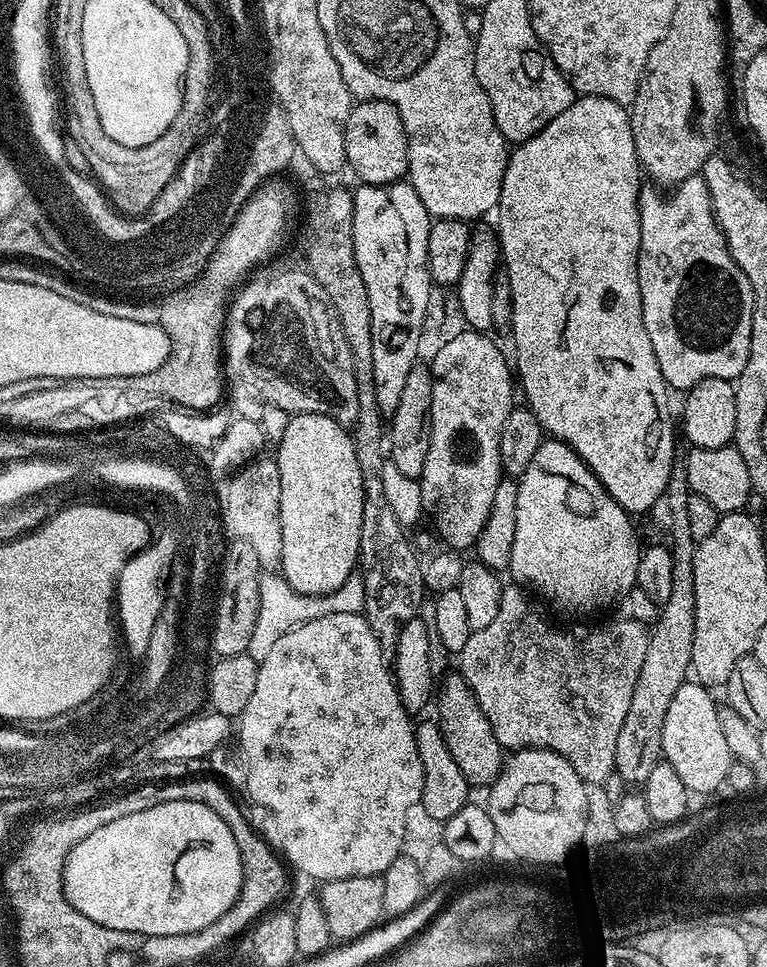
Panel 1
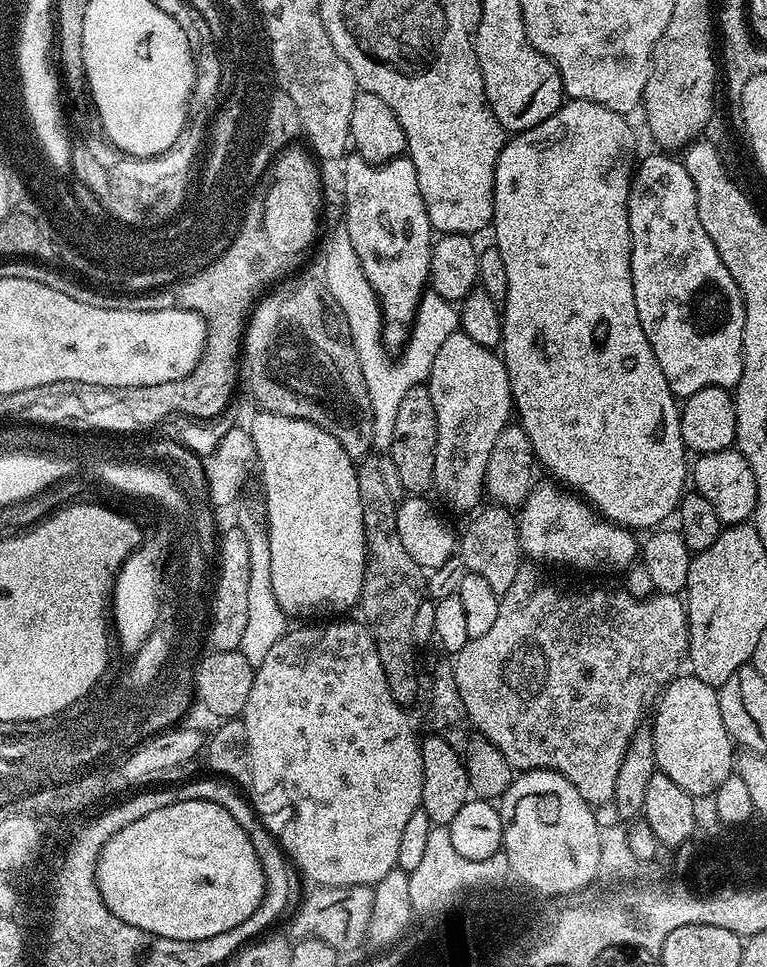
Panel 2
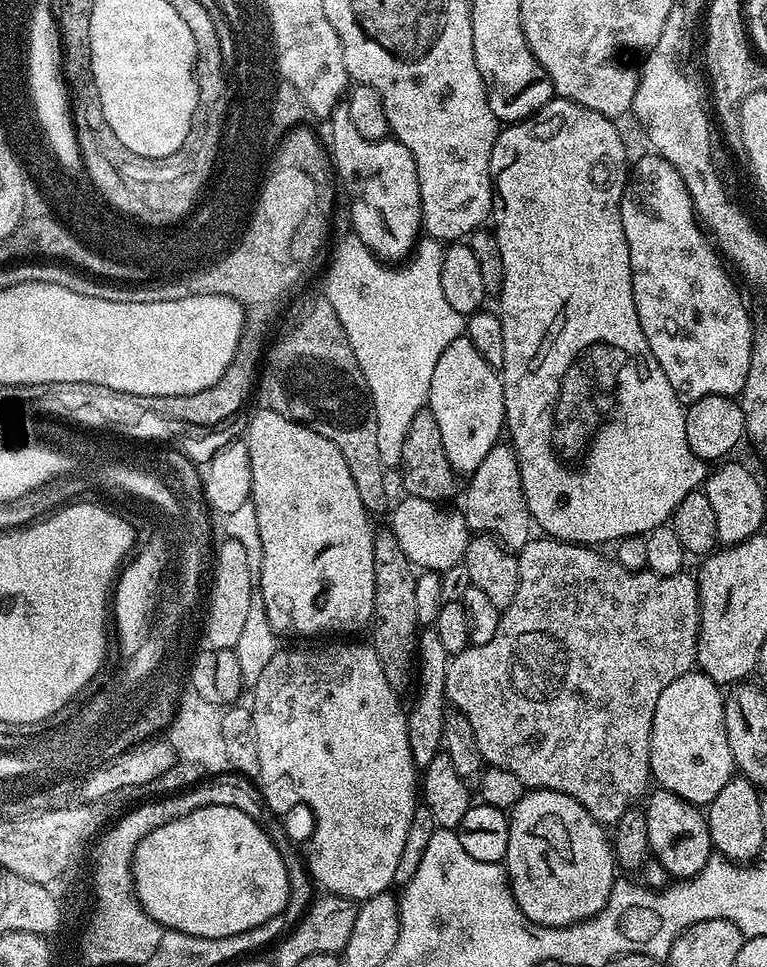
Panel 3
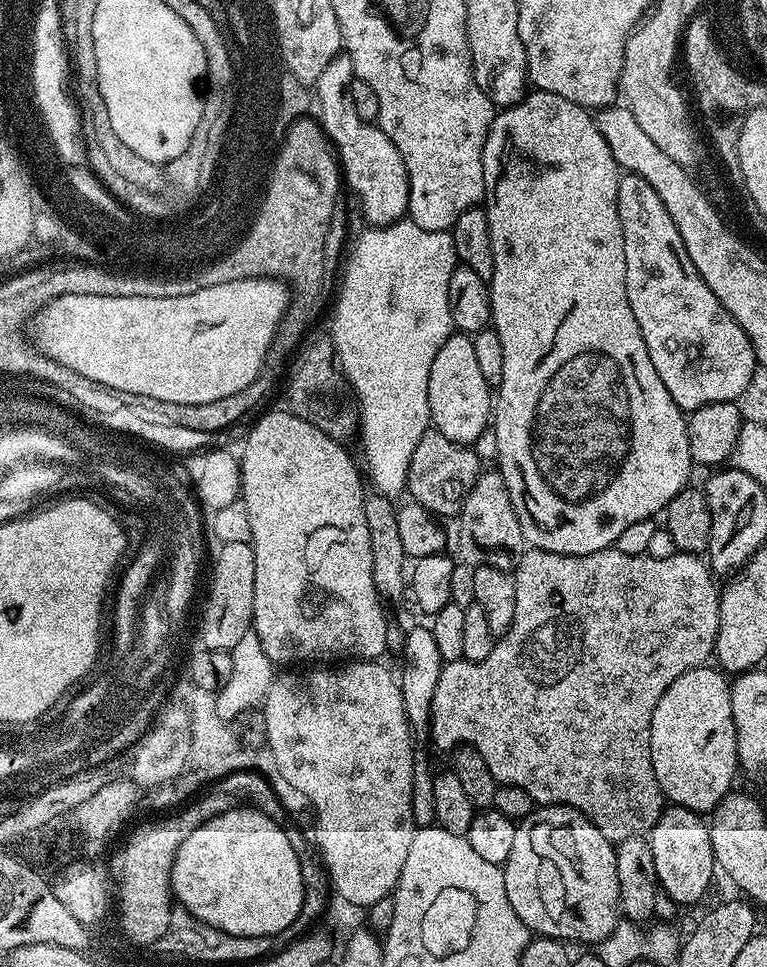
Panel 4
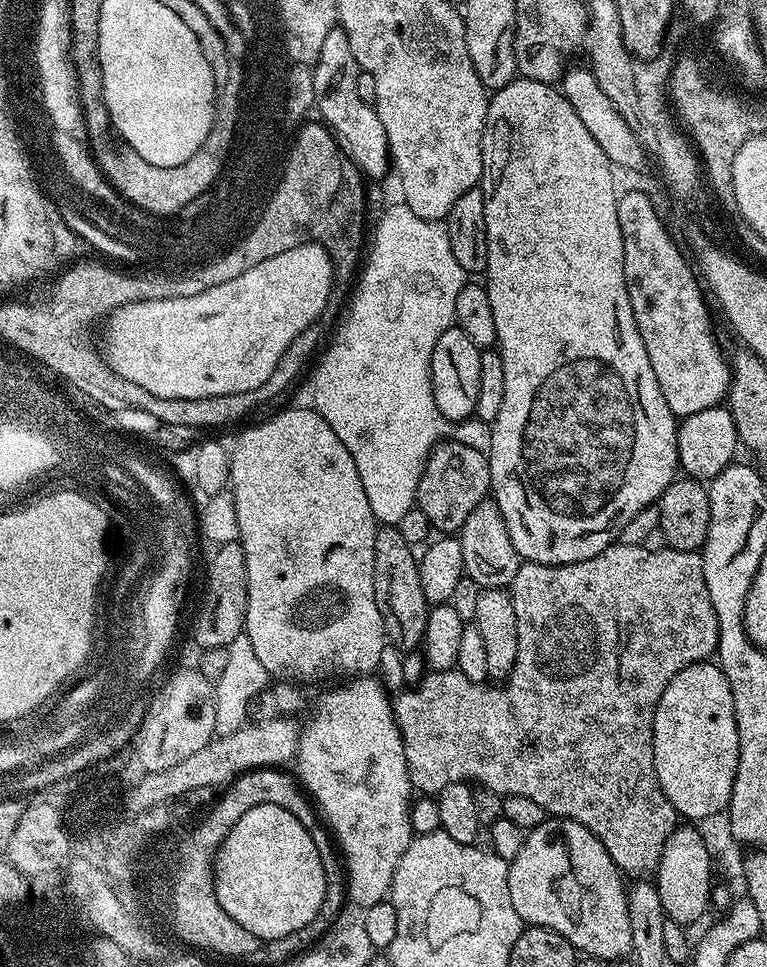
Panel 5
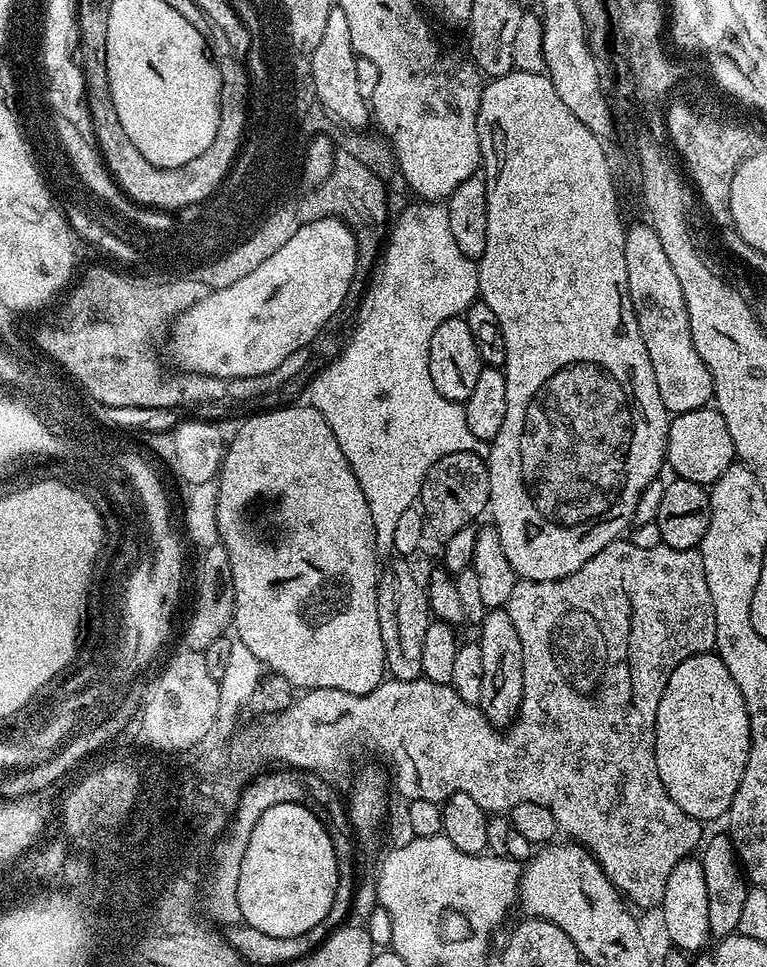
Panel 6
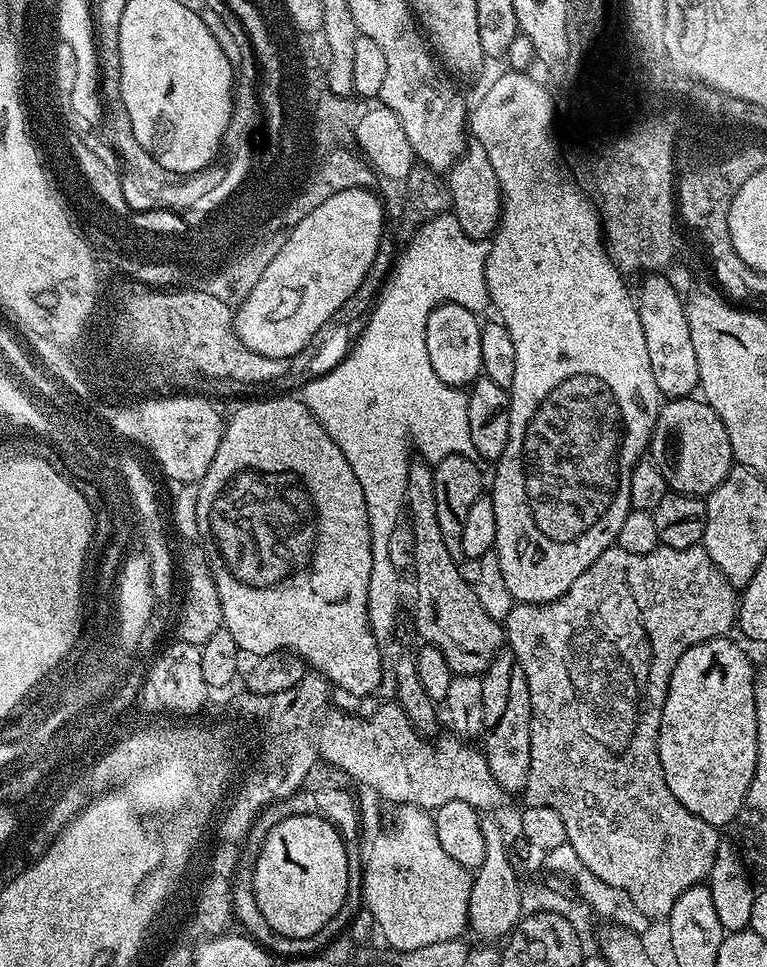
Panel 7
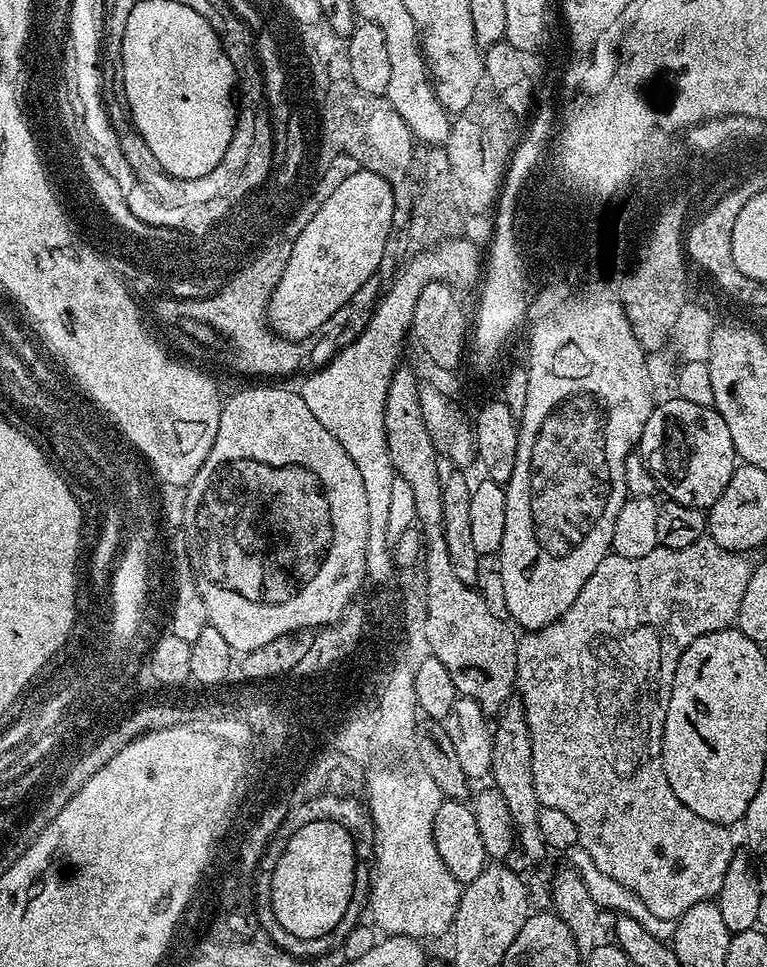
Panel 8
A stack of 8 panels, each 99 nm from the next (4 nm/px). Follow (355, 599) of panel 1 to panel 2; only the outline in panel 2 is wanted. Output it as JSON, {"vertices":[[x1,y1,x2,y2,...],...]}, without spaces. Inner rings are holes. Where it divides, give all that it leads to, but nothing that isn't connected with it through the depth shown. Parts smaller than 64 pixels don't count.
{"vertices":[[252,512,238,513,235,523,250,542,250,587,246,597,246,630,242,633,242,642,238,650,252,665,257,665,262,662,262,658,266,658,266,653,274,646,274,642,278,642,278,638,282,638,284,633,289,631,290,620,274,598,274,586,270,586,270,542,267,531,262,527,261,521,260,524,256,521,256,516]]}

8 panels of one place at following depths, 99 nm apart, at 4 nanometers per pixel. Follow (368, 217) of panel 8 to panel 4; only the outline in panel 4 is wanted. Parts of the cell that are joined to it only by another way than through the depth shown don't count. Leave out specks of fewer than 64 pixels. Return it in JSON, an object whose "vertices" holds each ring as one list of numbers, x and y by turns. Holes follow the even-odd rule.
{"vertices":[[259,276,249,280,235,280,211,285,209,289,200,289,197,292,188,290,183,294,155,294,153,296,99,296,98,294,68,294,58,296,48,301,34,317,36,324,35,347,43,352,50,360,56,361,61,369,69,368,73,377,81,376,90,378,107,388,119,392,129,392,135,396,143,396,145,401,160,401,162,403,174,402,175,404,205,404,215,402,220,398,230,398,247,388,259,378,265,367,265,360,271,350,272,339,279,330,279,324,285,317,290,301,290,288,285,281,279,278]]}

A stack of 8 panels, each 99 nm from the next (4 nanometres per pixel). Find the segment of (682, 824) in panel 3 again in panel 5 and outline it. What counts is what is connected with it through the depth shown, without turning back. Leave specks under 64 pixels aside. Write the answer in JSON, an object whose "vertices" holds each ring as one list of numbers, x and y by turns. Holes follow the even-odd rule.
{"vertices":[[677,826,670,838,666,838,660,863,654,869,654,883,665,917,683,926,690,926,695,920,702,919,713,899,712,872,714,873,714,856,708,852,699,827]]}

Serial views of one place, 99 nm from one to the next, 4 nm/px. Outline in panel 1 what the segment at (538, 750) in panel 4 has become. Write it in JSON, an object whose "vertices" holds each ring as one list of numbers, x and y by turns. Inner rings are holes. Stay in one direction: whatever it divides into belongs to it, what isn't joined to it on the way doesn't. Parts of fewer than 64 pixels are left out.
{"vertices":[[515,582,505,586,498,615,490,621,490,626,472,632,466,646,462,646,458,654,458,674,468,683,478,706,482,706,482,714,486,714,490,730,494,730,494,738,498,738,501,748,549,748,574,766,585,785,603,785,604,779,616,771,618,732,622,730,634,684,645,661,649,629,627,618,608,620,593,628,555,628,536,613,527,595,529,593]]}

